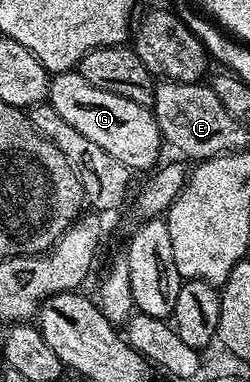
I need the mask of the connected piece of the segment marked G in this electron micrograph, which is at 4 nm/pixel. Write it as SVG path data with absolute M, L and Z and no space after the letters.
M77 70L59 71L49 80L48 102L68 125L84 133L88 141L100 145L104 153L112 153L112 157L131 172L149 172L159 162L158 154L164 148L164 140L151 108L136 105L136 101L128 101L128 97L120 97L117 93L96 89L96 85L88 85Z

